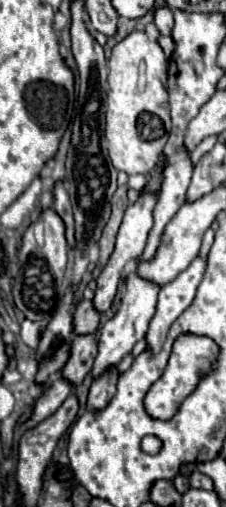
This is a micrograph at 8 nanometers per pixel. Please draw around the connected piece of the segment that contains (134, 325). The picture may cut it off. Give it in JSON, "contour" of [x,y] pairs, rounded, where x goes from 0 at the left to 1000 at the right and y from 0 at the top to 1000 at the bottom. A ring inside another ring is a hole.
{"contour":[[[584,535],[558,546],[558,578],[540,582],[540,606],[531,613],[442,649],[442,665],[434,665],[434,700],[416,712],[416,724],[398,732],[398,740],[425,748],[434,740],[451,740],[469,728],[513,724],[549,700],[584,696],[584,684],[637,669],[646,653],[655,653],[655,633],[673,629],[673,617],[690,613],[690,586],[699,586],[699,562],[673,562],[664,554],[637,554],[619,546],[602,546],[602,535]]]}

